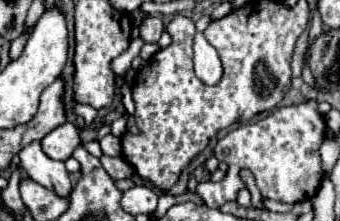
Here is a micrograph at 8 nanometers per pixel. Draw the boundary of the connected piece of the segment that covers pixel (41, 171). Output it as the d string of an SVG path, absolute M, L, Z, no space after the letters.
M32 142L30 146L26 146L20 152L20 164L22 164L24 172L28 174L28 178L32 178L34 182L42 184L44 188L50 188L52 192L56 192L62 198L70 196L72 184L70 184L68 170L64 168L64 162L56 162L56 160L48 158L42 152L40 142Z

